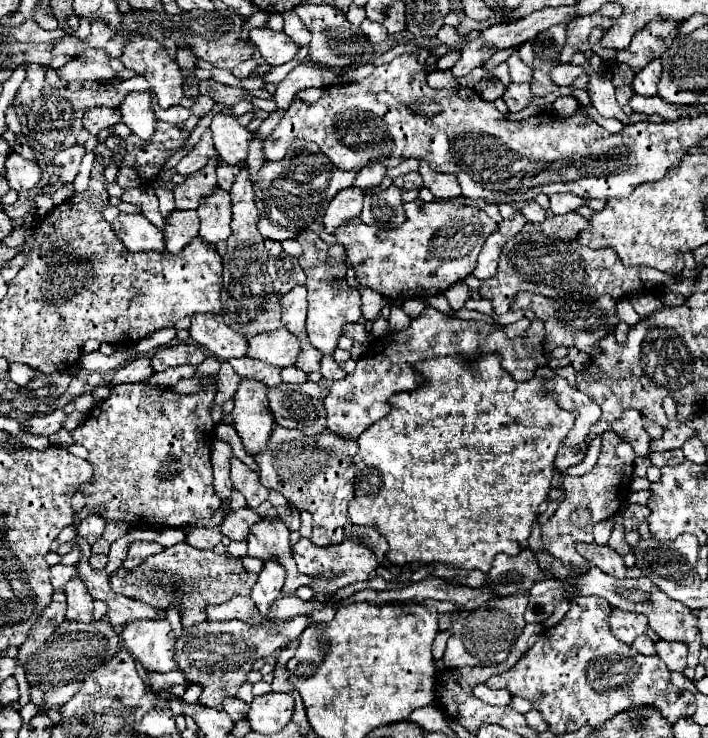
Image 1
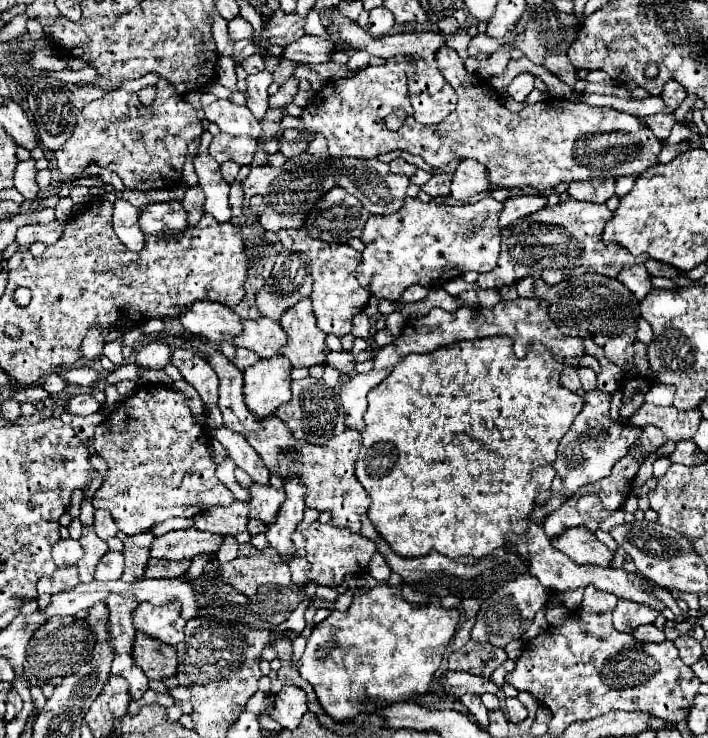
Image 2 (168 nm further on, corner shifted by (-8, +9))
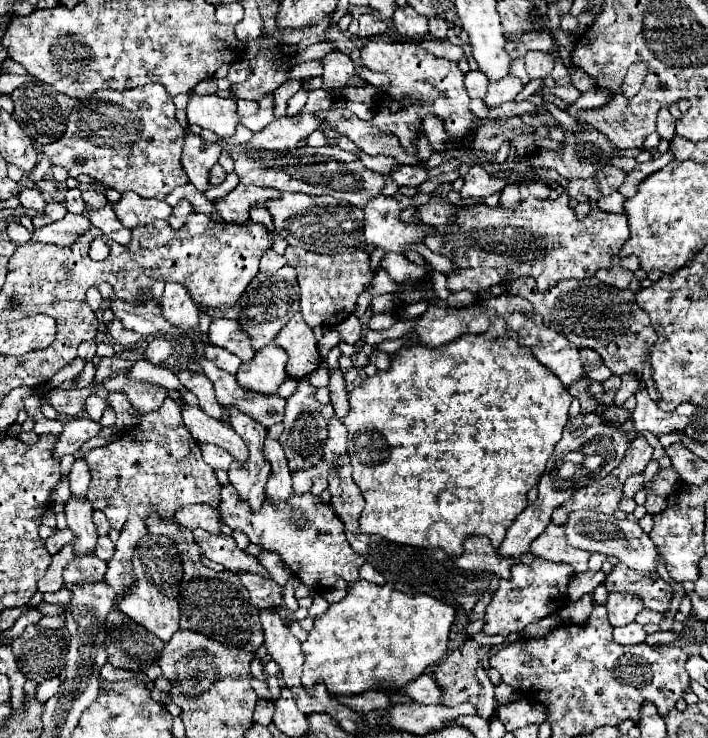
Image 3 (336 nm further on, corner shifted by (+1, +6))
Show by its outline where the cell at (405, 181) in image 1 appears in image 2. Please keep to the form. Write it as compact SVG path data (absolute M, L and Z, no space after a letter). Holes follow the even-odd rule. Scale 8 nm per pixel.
M436 174L432 176L430 182L426 182L422 186L422 190L430 196L448 196L448 190L450 188L450 174Z

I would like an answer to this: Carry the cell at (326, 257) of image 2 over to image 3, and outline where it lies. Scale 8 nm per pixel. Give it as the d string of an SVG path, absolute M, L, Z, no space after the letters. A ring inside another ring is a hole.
M289 245L285 251L285 259L289 265L295 265L297 283L301 289L301 315L311 327L333 327L345 317L349 317L355 309L357 297L371 285L373 269L369 263L369 253L341 253L341 255L317 255L305 251L301 247Z

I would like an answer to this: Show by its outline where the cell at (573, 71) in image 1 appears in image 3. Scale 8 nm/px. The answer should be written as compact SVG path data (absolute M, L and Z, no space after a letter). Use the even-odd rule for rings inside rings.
M529 51L525 55L525 67L531 79L545 79L553 71L553 57L541 51Z

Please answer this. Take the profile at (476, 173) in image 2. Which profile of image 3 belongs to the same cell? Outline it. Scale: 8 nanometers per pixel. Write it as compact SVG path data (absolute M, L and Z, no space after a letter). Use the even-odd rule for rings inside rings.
M475 165L469 169L467 177L465 177L465 185L461 189L461 197L469 197L469 199L483 199L487 195L493 195L497 191L503 191L503 187L507 185L507 181L503 177L497 175L489 175L483 167Z

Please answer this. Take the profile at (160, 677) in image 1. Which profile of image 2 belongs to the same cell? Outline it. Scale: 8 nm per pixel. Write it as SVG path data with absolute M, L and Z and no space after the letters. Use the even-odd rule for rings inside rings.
M136 634L134 662L144 670L148 680L166 680L178 674L176 650L146 638L146 634Z

